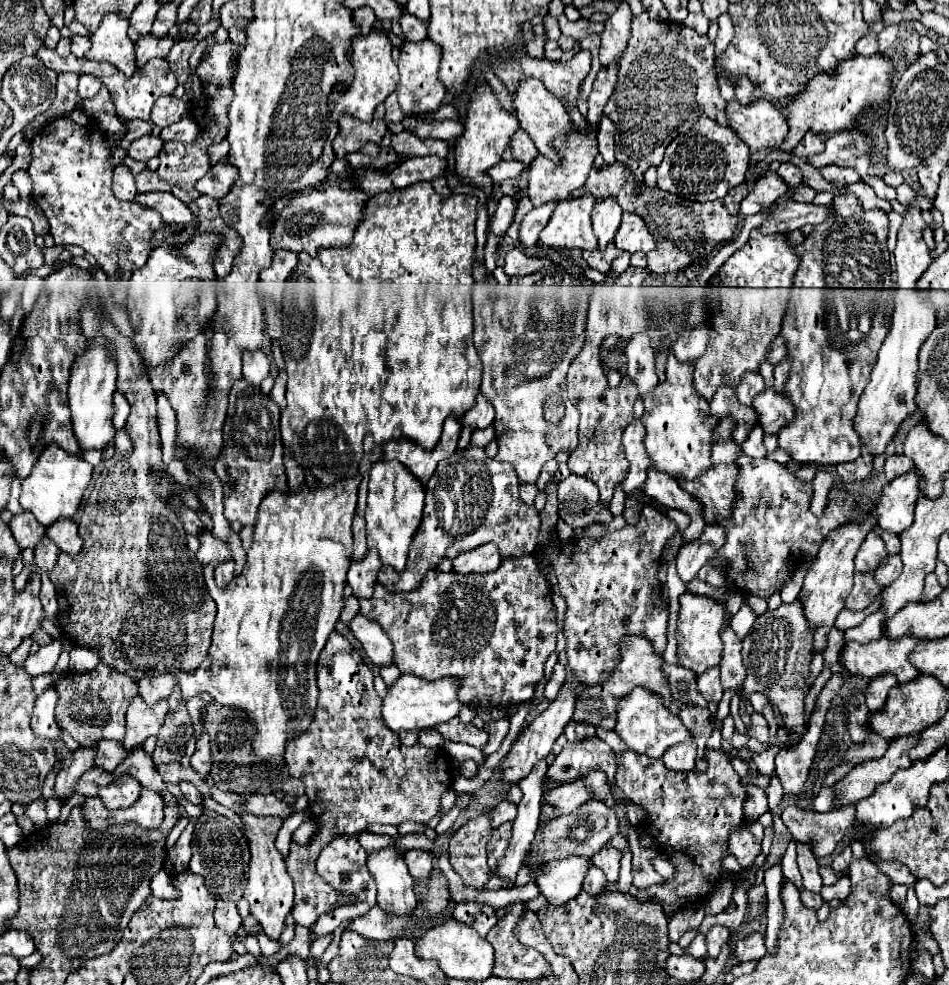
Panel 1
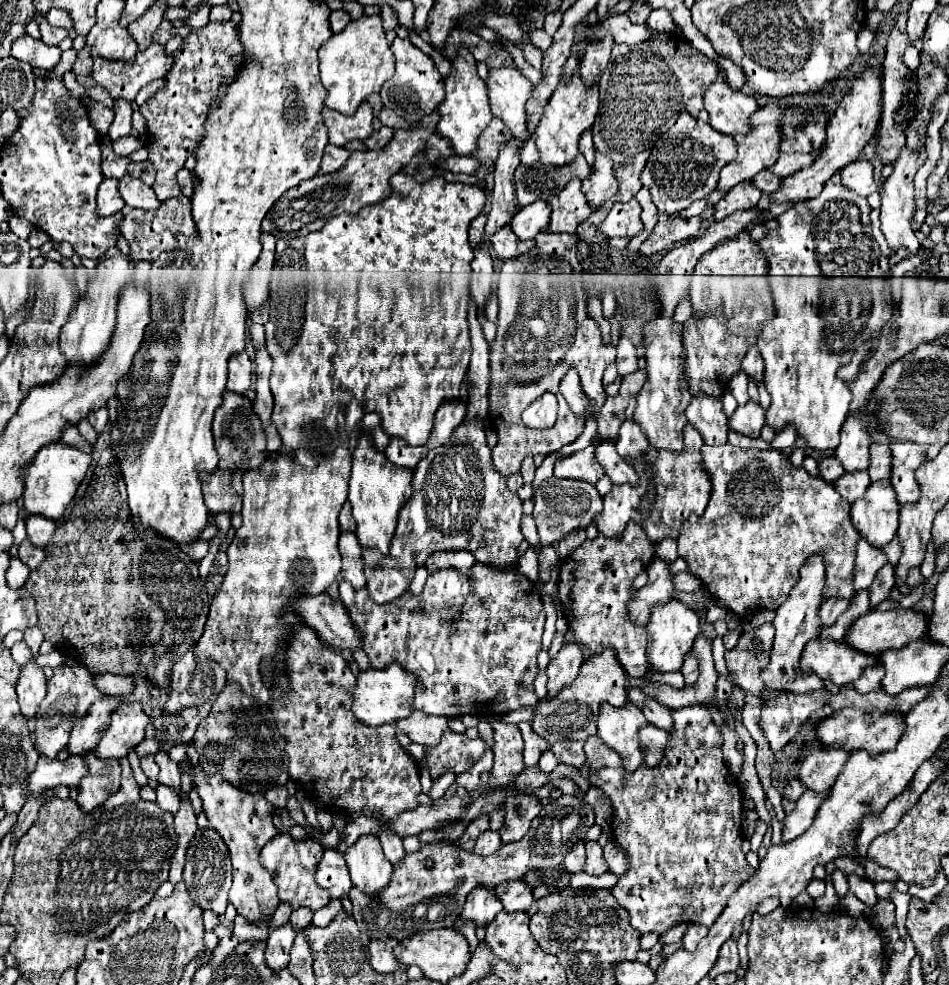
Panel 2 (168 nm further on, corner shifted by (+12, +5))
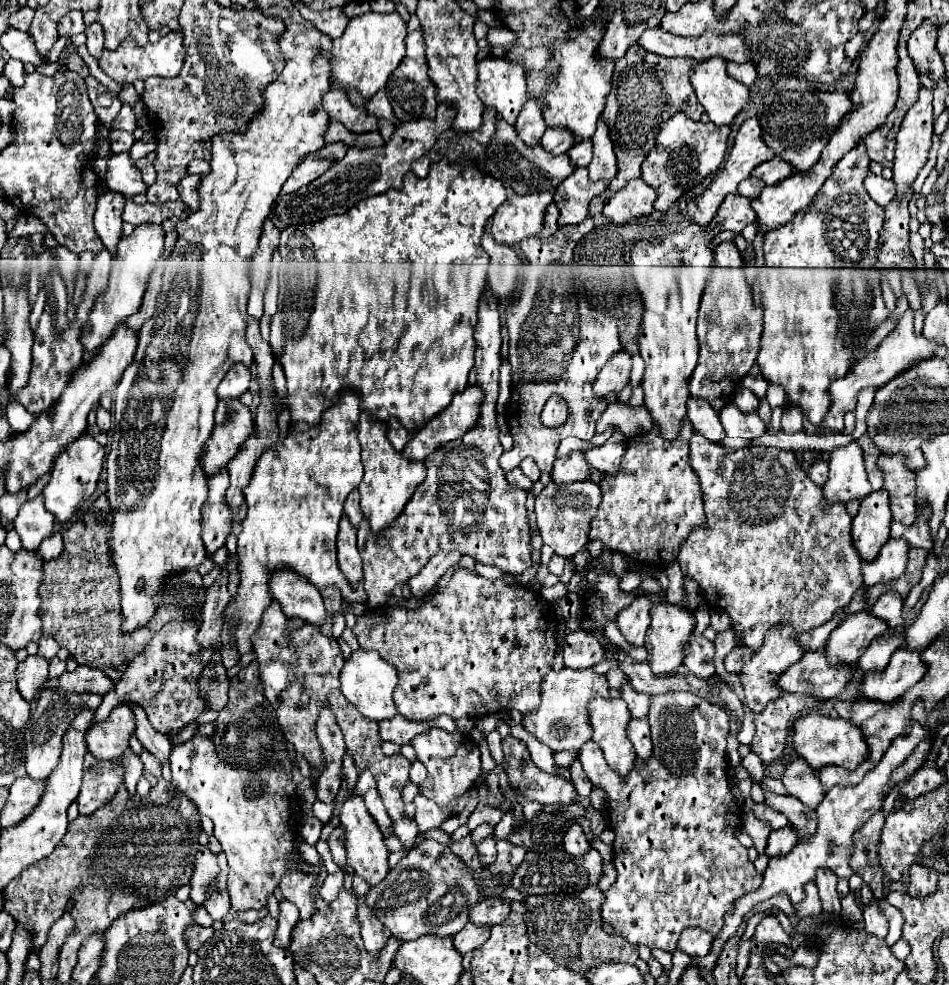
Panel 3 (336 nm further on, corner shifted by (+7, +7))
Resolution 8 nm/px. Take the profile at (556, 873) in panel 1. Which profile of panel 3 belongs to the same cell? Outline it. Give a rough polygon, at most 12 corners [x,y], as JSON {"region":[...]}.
{"region":[[486,897],[470,909],[470,923],[498,925],[510,903]]}

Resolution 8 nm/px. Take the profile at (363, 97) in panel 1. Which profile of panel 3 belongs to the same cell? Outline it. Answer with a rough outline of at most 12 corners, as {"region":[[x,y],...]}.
{"region":[[398,13],[350,19],[334,41],[331,74],[364,99],[404,57]]}

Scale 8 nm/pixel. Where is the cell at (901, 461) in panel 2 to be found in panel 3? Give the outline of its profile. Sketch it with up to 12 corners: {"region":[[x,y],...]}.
{"region":[[878,457],[892,521],[916,519],[916,473],[902,457]]}

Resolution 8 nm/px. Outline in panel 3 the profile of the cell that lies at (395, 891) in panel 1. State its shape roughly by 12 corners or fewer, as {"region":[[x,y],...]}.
{"region":[[354,793],[340,825],[348,865],[368,885],[390,871],[380,827]]}

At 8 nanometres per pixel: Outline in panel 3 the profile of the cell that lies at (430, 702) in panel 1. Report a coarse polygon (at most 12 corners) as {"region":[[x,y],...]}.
{"region":[[374,651],[340,671],[344,697],[370,721],[396,715],[398,671]]}

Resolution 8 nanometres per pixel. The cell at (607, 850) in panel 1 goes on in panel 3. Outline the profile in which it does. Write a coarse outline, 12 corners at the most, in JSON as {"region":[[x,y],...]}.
{"region":[[591,848],[578,857],[586,885],[596,885],[602,873],[600,853]]}

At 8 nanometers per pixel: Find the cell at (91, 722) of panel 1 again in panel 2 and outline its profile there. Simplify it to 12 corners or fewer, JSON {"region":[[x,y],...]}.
{"region":[[81,663],[57,665],[35,717],[37,751],[55,757],[105,693]]}

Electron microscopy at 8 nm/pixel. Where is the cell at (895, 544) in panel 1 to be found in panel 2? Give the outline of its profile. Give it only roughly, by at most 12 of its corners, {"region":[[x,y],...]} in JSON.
{"region":[[897,537],[887,543],[881,551],[887,555],[889,563],[897,563],[901,547]]}

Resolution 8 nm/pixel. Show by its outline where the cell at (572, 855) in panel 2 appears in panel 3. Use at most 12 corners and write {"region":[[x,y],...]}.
{"region":[[572,823],[564,835],[564,849],[582,857],[590,849],[578,823]]}

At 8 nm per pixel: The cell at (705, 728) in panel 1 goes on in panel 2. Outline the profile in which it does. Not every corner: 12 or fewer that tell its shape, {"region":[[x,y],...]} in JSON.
{"region":[[647,699],[643,705],[649,723],[673,731],[671,707]]}

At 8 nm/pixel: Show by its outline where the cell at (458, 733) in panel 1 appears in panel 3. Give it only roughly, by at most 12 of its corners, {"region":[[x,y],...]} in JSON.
{"region":[[400,713],[380,721],[382,741],[410,743],[426,733],[426,721],[406,721]]}

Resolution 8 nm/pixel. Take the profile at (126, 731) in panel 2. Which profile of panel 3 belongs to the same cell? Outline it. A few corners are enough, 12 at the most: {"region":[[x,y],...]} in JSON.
{"region":[[118,705],[90,725],[86,747],[100,761],[120,759],[134,735],[134,713]]}

